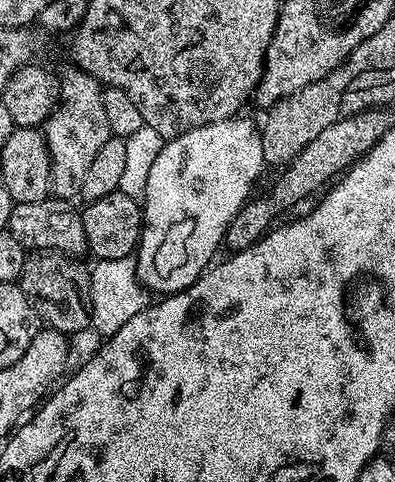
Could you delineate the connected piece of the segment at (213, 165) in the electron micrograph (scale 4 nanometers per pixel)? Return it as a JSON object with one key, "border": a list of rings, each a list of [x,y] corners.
{"border":[[[234,117],[208,123],[202,127],[196,127],[190,131],[185,131],[177,135],[174,139],[165,141],[161,152],[155,157],[155,163],[151,165],[150,176],[147,177],[146,189],[143,196],[143,222],[141,224],[141,241],[137,245],[135,260],[137,265],[137,278],[142,286],[150,292],[158,291],[158,296],[176,295],[178,291],[186,291],[200,275],[205,274],[207,268],[214,262],[213,254],[217,251],[217,246],[222,246],[225,231],[231,225],[231,221],[241,212],[241,208],[249,202],[254,194],[253,186],[257,183],[257,178],[261,175],[261,166],[266,166],[267,160],[263,157],[263,141],[258,124],[253,124],[249,119]]]}

